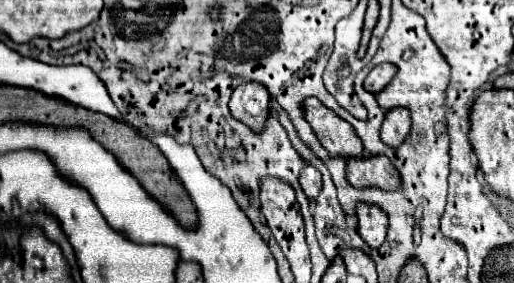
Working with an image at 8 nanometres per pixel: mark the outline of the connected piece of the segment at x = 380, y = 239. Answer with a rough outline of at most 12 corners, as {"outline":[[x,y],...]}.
{"outline":[[358,203],[358,233],[380,247],[388,215],[372,203]]}

